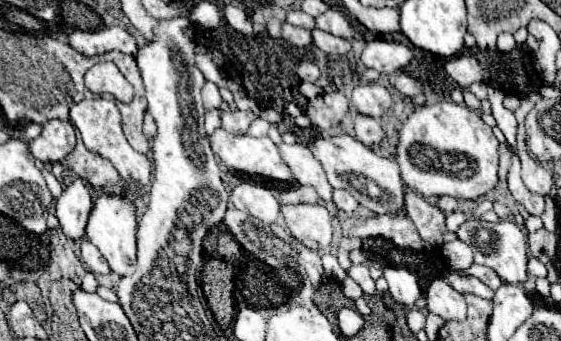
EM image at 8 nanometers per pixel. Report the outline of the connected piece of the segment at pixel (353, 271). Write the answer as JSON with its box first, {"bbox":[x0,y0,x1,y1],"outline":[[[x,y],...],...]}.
{"bbox":[347,255,375,295],"outline":[[[366,255],[362,264],[352,266],[347,274],[355,280],[367,295],[375,293],[375,281],[371,278],[369,264],[373,262],[371,255]]]}

